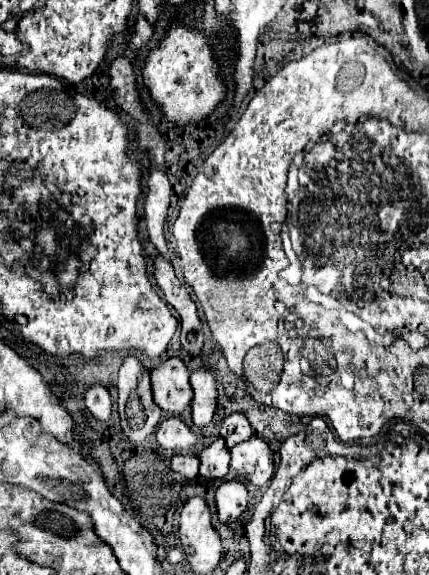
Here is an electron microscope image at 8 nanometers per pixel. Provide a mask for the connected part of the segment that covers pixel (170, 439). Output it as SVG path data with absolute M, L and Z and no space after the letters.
M169 416L157 428L157 442L165 450L179 454L179 452L193 452L197 438L195 438L193 430L181 418Z

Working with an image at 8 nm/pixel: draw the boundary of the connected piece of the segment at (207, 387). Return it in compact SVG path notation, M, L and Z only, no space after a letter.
M205 370L193 372L189 380L193 388L193 400L191 400L193 424L197 428L205 428L213 420L217 408L217 382Z

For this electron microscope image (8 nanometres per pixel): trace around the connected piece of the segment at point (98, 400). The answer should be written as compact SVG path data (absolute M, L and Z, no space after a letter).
M95 384L85 394L85 406L97 422L107 422L111 416L111 396L105 386Z

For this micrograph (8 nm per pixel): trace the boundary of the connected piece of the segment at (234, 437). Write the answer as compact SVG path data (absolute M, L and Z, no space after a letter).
M231 414L223 420L221 438L225 440L227 450L231 450L239 442L245 442L251 436L253 436L253 432L251 432L251 426L249 426L245 414Z

